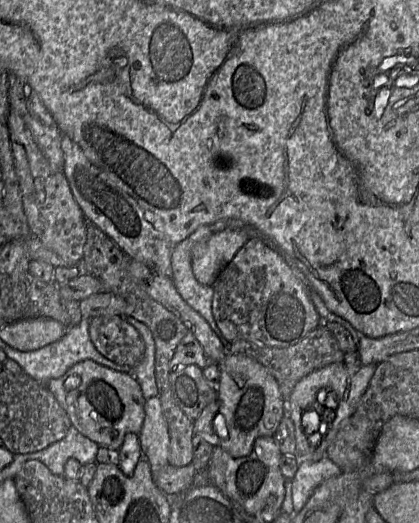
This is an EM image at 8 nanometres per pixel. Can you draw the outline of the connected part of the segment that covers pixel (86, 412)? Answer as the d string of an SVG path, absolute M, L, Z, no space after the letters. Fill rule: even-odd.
M92 360L81 361L57 379L44 384L82 435L100 447L119 450L127 433L139 434L145 417L145 398L133 375Z

